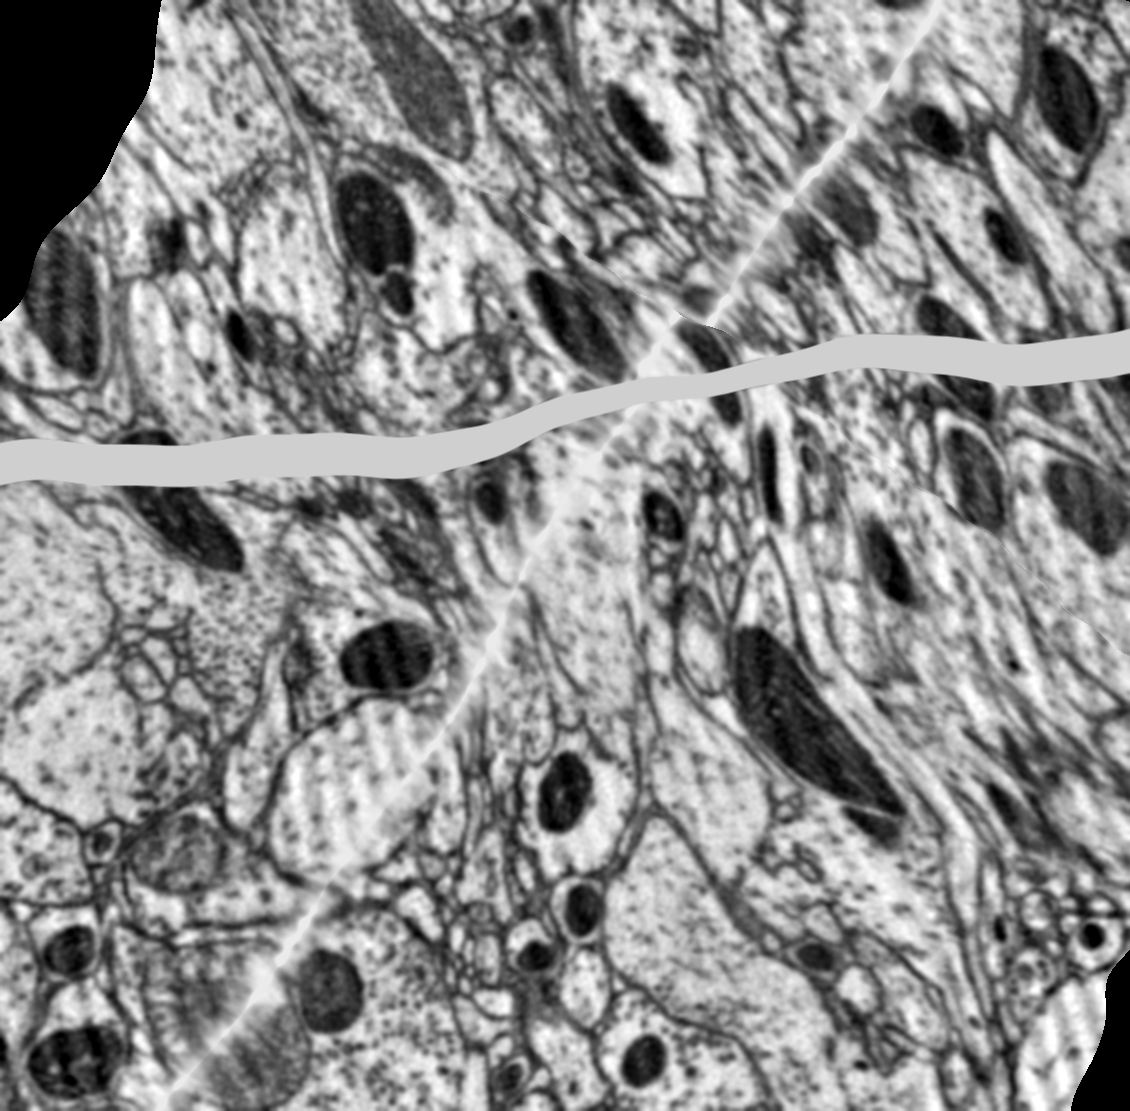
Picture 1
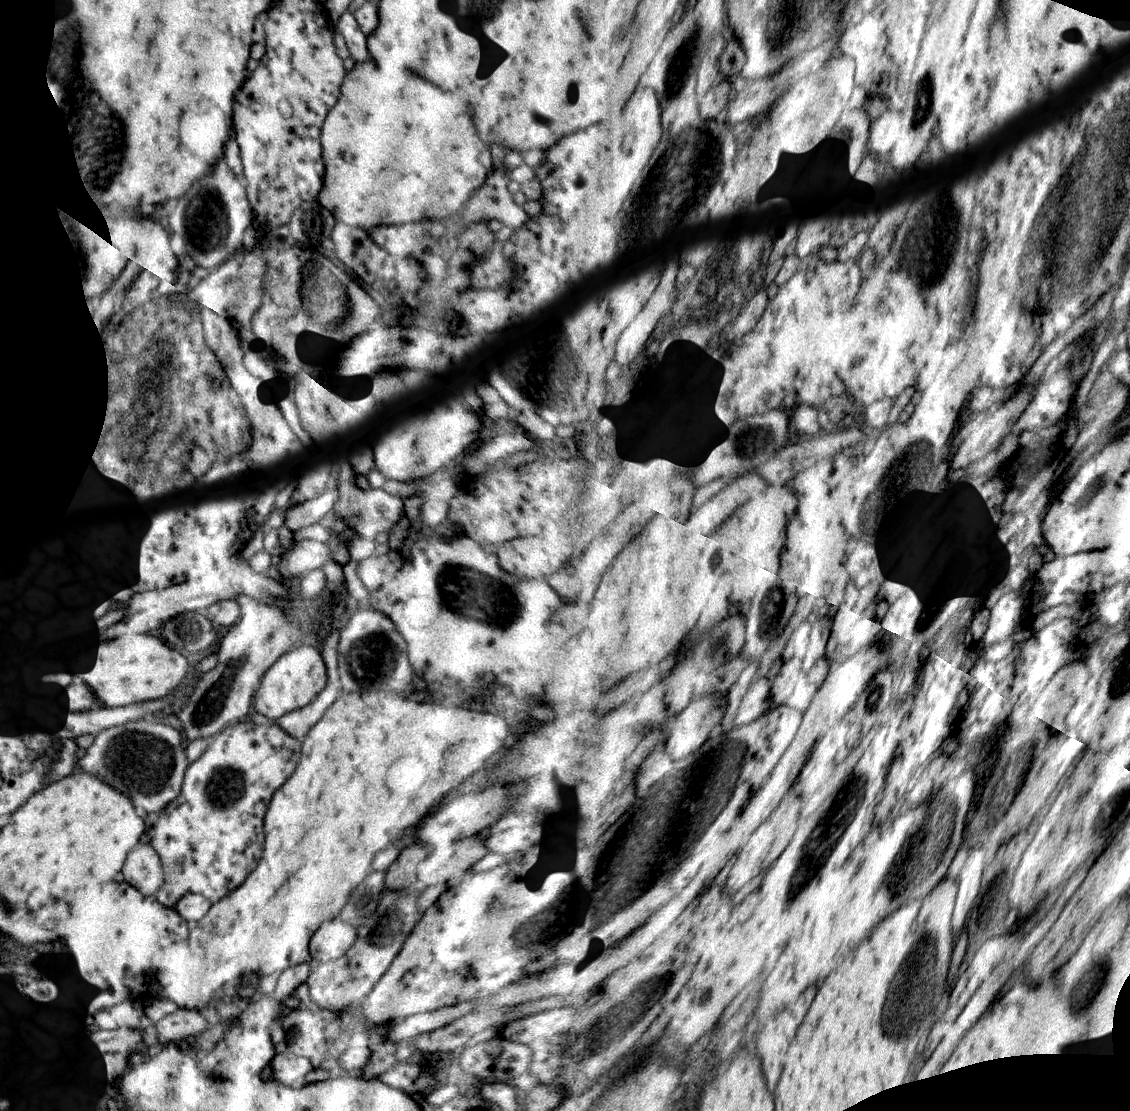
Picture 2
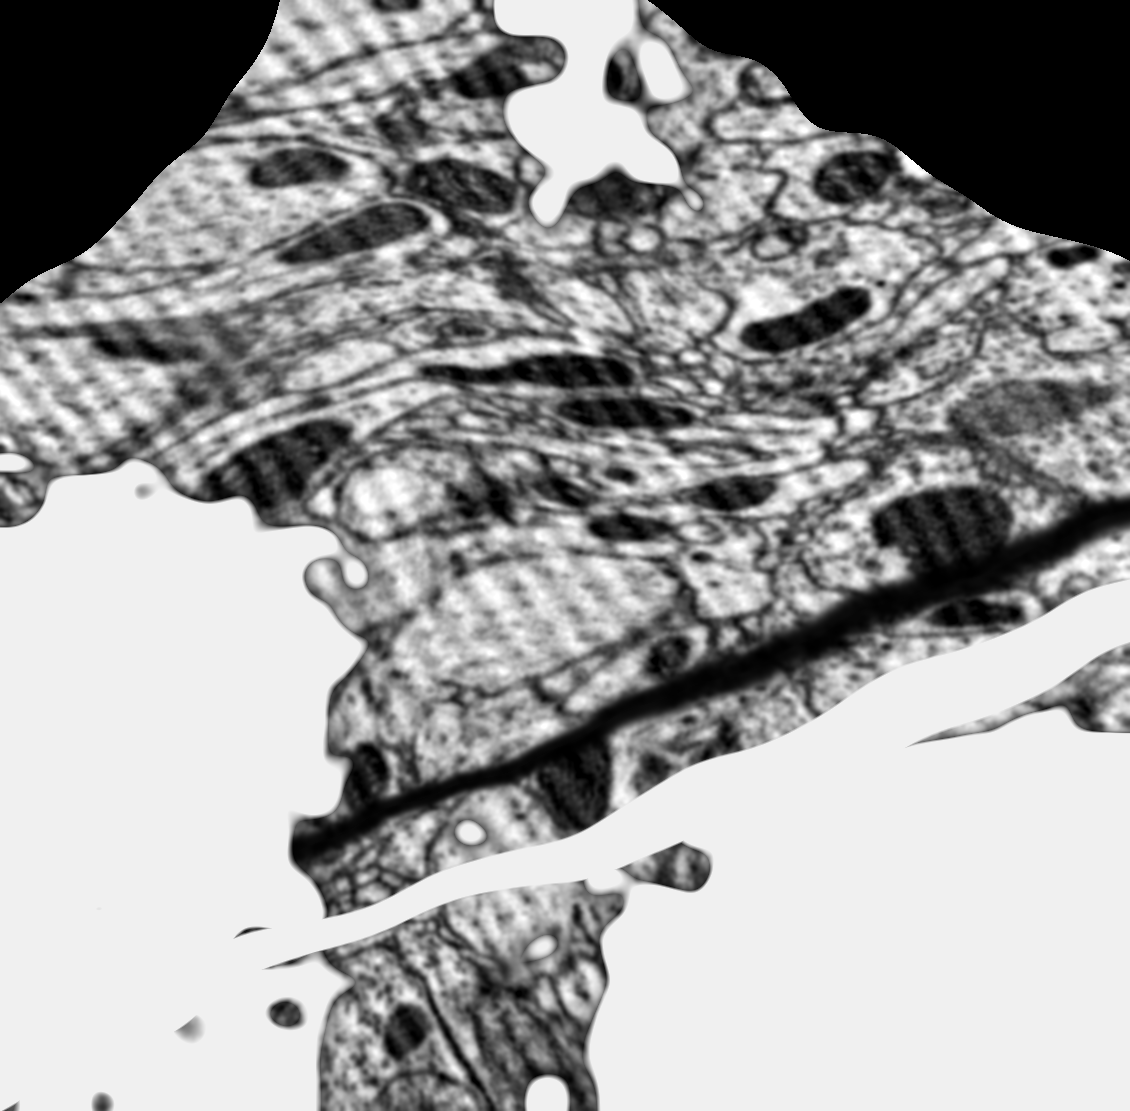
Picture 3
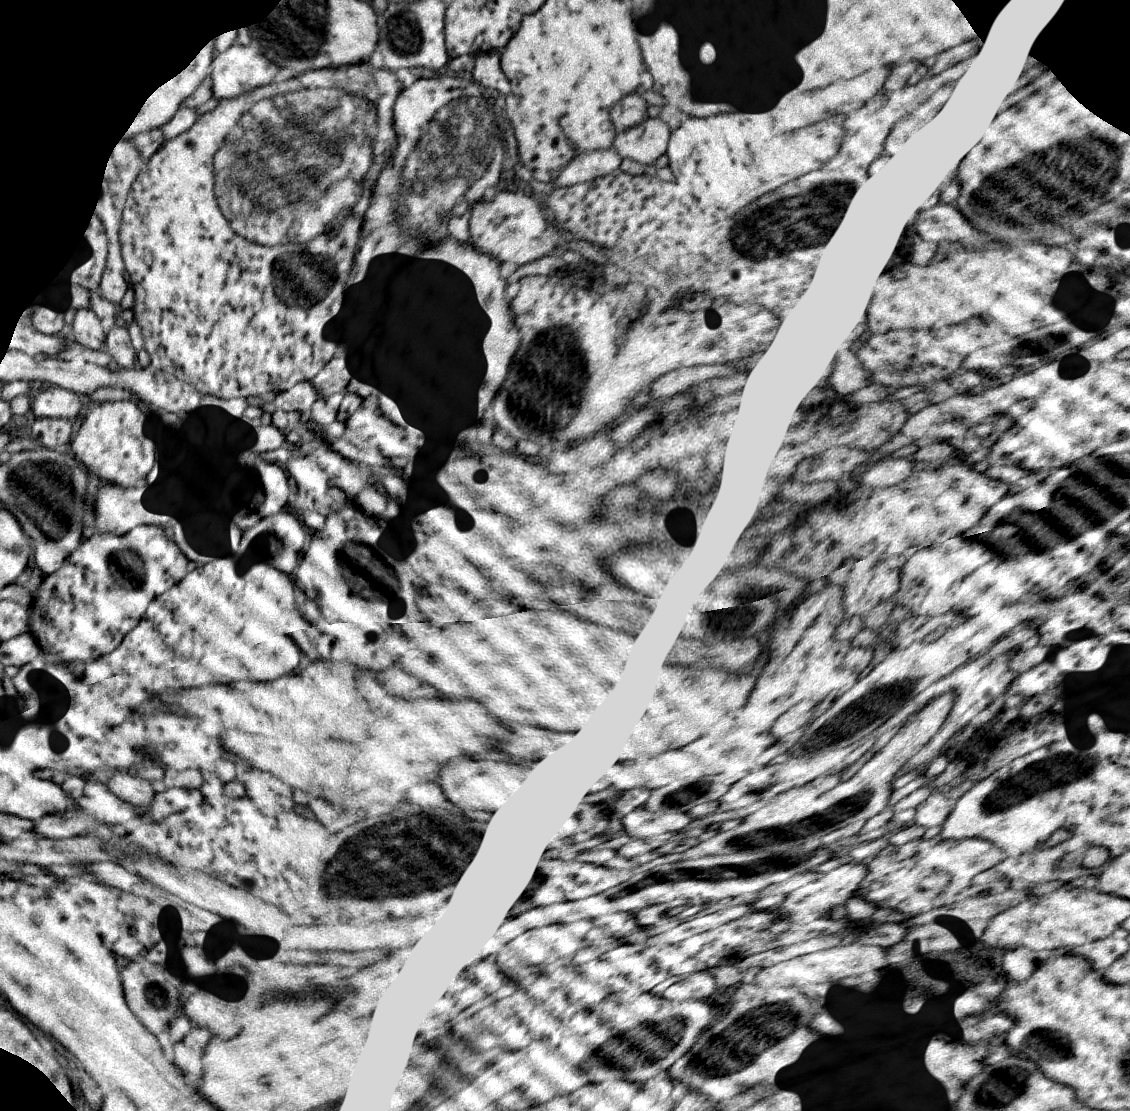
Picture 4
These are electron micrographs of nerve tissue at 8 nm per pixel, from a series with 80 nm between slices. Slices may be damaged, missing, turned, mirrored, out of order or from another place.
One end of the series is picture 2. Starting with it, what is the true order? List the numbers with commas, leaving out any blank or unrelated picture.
2, 1, 4, 3

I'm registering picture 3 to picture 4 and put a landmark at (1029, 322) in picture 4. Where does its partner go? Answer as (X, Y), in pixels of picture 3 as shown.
(941, 644)

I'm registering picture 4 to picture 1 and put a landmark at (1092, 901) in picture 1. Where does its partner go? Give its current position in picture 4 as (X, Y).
(194, 1016)

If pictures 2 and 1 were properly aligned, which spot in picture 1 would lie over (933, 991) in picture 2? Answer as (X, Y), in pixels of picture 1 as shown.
(1092, 476)

